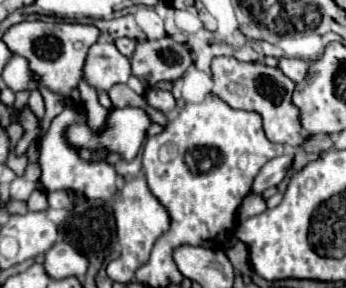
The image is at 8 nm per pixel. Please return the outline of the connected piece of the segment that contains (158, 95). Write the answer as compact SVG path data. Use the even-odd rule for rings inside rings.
M148 85L142 95L146 97L148 105L154 107L154 109L160 109L160 111L164 111L164 113L172 113L172 111L176 109L176 101L174 101L174 97L172 97L170 91L154 89L154 87Z

